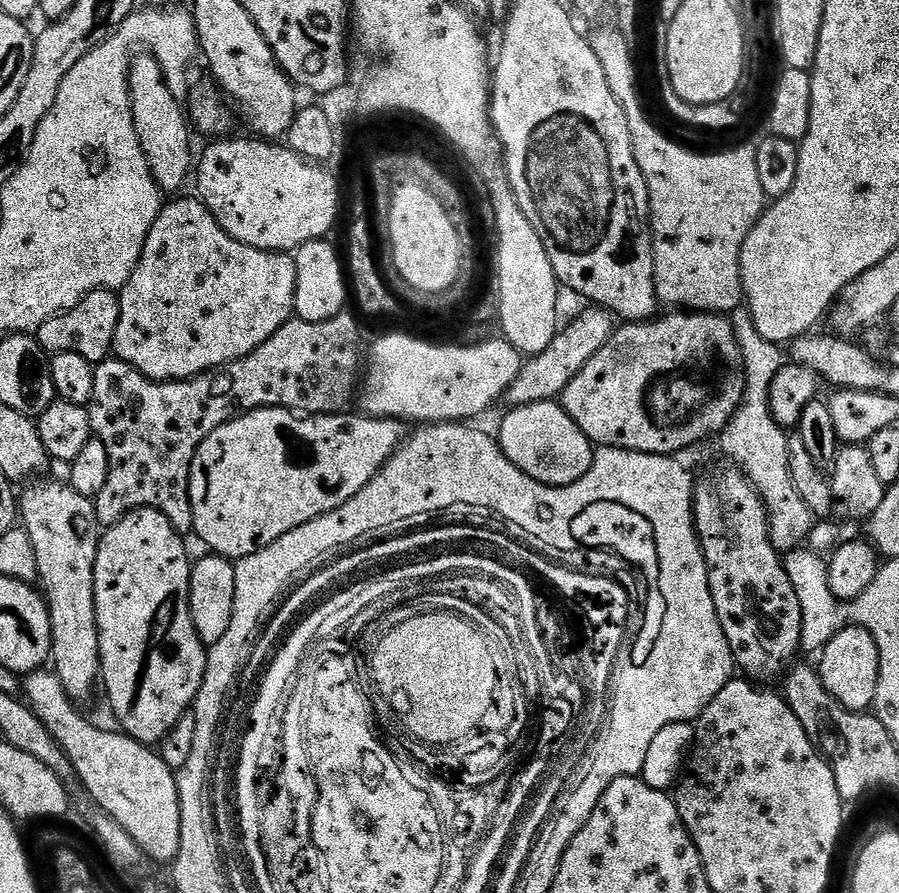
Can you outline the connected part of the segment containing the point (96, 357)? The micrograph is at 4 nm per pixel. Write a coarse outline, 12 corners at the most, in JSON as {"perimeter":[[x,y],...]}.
{"perimeter":[[103,288],[42,322],[49,354],[92,365],[114,352],[120,297]]}

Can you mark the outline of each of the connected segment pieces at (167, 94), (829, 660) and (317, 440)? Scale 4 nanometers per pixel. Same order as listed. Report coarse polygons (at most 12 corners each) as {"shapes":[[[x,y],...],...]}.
{"shapes":[[[155,56],[128,78],[152,184],[180,194],[194,172],[190,120]],[[843,628],[819,653],[822,686],[851,712],[878,690],[878,646]],[[234,416],[198,446],[192,532],[233,562],[338,510],[399,420]]]}

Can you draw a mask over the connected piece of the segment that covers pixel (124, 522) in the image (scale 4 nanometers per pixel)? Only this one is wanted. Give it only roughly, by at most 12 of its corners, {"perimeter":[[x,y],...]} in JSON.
{"perimeter":[[156,508],[94,562],[102,688],[159,745],[195,705],[208,648],[185,537]]}

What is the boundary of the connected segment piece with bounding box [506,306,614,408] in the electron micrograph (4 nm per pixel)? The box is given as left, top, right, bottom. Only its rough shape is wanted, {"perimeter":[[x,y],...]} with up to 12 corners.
{"perimeter":[[599,306],[563,325],[523,361],[506,393],[512,408],[563,397],[612,337]]}

